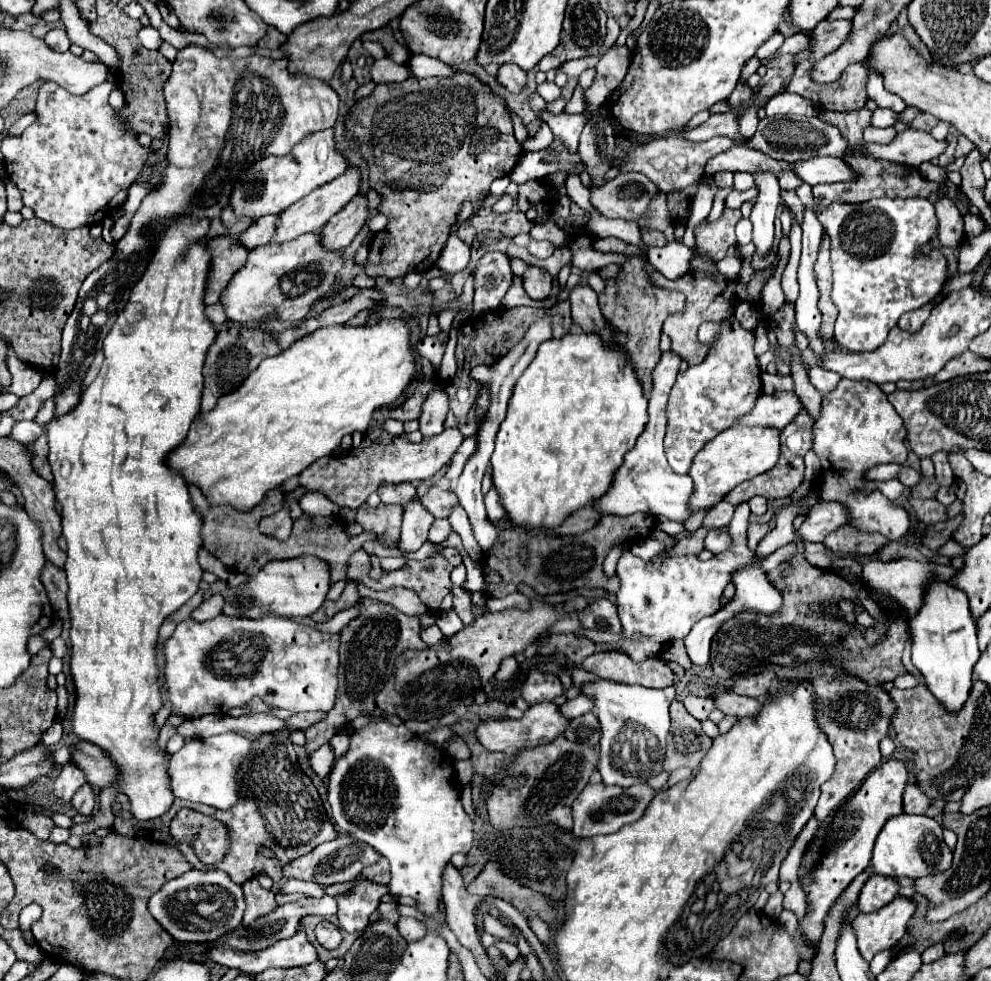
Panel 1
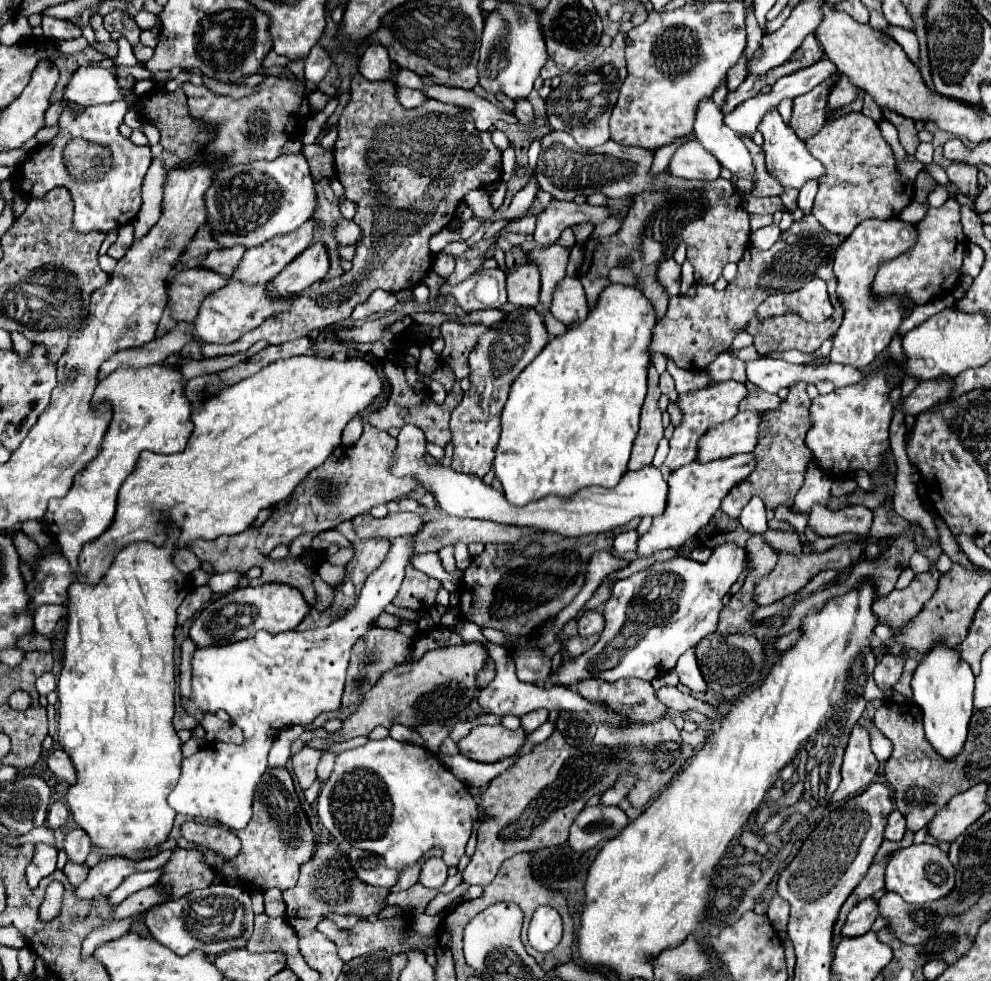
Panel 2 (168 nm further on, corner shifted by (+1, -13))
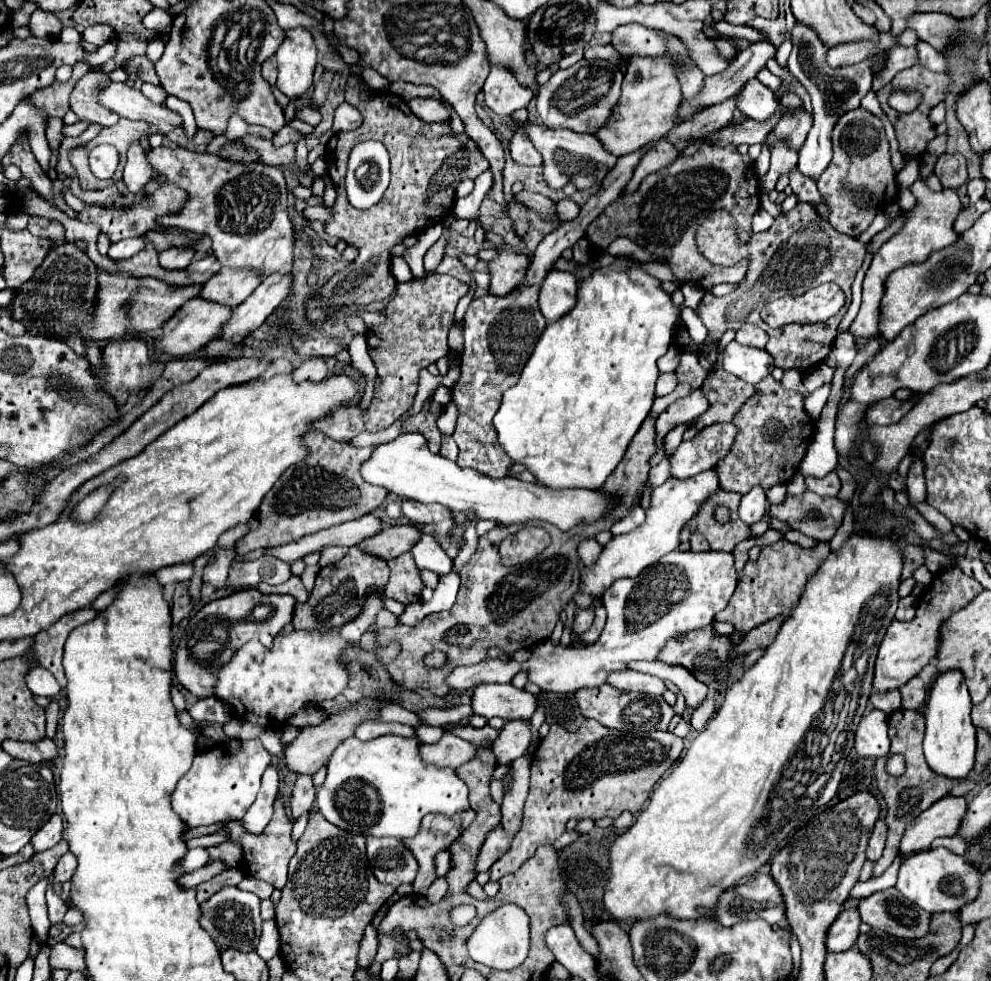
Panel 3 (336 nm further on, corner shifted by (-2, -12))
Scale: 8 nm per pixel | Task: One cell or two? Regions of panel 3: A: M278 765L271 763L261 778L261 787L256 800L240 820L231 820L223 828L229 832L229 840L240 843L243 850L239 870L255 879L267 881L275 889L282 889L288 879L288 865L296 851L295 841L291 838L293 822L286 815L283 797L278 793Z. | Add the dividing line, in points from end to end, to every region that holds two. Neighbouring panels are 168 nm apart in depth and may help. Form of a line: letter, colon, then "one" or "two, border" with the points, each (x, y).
A: two, border (279, 795), (273, 802), (271, 817), (260, 833), (248, 832), (238, 822), (239, 820)

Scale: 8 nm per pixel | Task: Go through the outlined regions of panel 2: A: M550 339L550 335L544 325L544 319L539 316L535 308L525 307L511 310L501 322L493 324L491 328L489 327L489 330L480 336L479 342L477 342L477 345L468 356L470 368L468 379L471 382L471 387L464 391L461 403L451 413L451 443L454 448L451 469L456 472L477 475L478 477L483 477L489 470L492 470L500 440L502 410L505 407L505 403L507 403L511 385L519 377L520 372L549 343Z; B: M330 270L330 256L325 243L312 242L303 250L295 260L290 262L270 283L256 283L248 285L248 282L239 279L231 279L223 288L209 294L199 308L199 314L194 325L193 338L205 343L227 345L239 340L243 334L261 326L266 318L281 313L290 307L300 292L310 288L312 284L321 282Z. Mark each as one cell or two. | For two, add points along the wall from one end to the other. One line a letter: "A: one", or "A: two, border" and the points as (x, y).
A: one
B: two, border (268, 283), (267, 289), (274, 296), (296, 295)

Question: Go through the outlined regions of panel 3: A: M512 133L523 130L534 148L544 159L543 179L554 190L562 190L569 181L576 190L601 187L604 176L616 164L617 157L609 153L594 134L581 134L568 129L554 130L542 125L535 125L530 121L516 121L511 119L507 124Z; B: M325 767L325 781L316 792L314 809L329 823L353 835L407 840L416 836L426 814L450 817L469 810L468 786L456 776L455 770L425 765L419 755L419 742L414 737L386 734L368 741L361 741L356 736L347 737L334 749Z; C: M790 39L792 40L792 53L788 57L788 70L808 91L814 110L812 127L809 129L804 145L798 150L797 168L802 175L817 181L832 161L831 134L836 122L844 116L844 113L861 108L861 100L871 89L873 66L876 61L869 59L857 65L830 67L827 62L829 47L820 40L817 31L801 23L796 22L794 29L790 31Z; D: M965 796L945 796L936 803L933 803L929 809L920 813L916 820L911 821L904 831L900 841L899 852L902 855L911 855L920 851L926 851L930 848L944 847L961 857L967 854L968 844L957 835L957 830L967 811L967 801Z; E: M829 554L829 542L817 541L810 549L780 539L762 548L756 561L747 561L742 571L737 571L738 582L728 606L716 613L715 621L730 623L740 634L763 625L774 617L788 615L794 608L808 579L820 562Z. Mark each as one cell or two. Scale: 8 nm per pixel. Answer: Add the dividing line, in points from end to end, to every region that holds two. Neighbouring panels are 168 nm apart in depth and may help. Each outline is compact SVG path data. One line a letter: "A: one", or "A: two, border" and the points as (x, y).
A: one
B: one
C: one
D: two, border (956, 834), (943, 837), (938, 836), (930, 844), (931, 847)
E: one

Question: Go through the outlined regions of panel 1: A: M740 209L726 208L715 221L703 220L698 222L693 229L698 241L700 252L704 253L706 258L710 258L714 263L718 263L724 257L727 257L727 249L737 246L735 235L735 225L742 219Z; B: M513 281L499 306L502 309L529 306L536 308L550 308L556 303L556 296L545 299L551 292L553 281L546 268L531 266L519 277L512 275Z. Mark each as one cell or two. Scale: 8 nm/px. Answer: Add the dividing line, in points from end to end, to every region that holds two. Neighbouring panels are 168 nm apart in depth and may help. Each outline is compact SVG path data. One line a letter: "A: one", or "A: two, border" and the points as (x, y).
A: one
B: two, border (522, 277), (521, 284), (523, 290), (530, 298), (536, 300), (545, 299)

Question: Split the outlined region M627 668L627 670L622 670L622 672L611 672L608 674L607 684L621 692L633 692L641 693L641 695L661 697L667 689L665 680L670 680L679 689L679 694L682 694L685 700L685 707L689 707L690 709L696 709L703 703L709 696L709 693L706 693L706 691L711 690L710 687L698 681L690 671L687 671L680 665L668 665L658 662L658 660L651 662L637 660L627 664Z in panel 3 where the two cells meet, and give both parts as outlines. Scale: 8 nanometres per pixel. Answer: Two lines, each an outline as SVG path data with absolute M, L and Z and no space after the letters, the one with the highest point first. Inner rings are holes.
M637 660L627 664L629 670L634 670L644 674L650 674L659 677L662 680L670 680L679 689L679 694L682 694L685 700L685 707L696 709L701 703L707 699L710 687L701 683L680 665L668 665L666 663L656 661Z
M622 670L608 674L607 684L621 692L641 693L661 697L666 691L665 680L634 670Z

